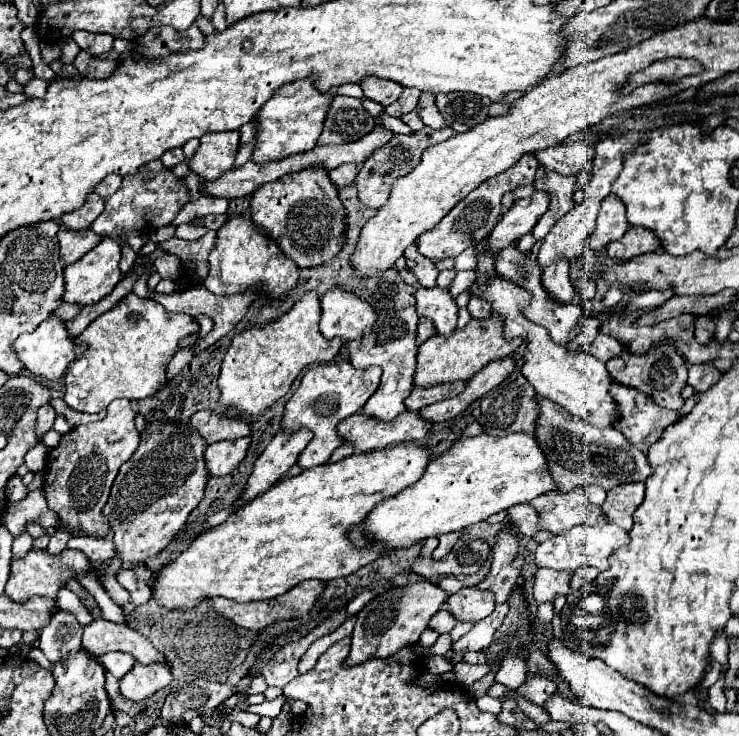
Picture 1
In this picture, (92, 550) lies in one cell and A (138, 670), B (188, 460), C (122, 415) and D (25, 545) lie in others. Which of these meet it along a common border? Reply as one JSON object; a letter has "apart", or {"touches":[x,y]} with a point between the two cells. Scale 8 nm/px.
{"A":"apart","B":{"touches":[114,545]},"C":{"touches":[91,536]},"D":"apart"}

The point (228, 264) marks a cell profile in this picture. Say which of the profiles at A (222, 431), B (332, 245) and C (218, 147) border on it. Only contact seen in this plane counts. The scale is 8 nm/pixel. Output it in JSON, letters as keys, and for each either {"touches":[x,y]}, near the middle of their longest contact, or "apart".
{"A":"apart","B":{"touches":[274,241]},"C":"apart"}

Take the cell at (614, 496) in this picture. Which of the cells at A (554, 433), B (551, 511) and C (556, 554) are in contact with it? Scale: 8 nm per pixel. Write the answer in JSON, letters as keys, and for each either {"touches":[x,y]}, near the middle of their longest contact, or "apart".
{"A":{"touches":[625,483]},"B":{"touches":[601,513]},"C":{"touches":[617,525]}}

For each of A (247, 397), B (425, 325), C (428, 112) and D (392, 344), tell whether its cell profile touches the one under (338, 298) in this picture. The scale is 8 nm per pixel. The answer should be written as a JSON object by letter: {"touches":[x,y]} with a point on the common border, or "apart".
{"A":{"touches":[319,325]},"B":"apart","C":"apart","D":{"touches":[363,333]}}

